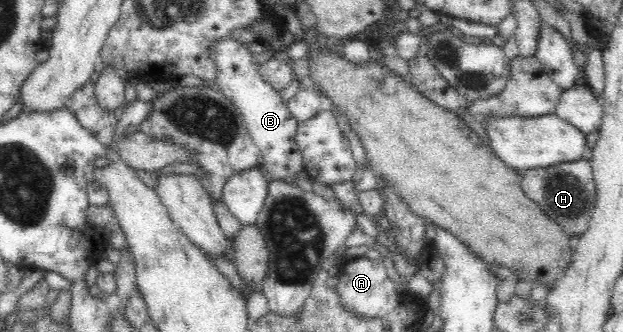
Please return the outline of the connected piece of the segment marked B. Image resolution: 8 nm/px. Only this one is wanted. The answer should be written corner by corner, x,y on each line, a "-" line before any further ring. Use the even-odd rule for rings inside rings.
235,32
226,35
226,39
216,39
208,47
208,52
216,67
214,82
220,92
230,99
242,114
248,135
258,146
259,167
263,170
265,178
268,181
278,180
296,186
298,175
306,175
306,171
294,136
299,121
291,114
287,102
282,101
279,91
262,77
259,66
254,61
254,53
250,52
244,40
236,38

